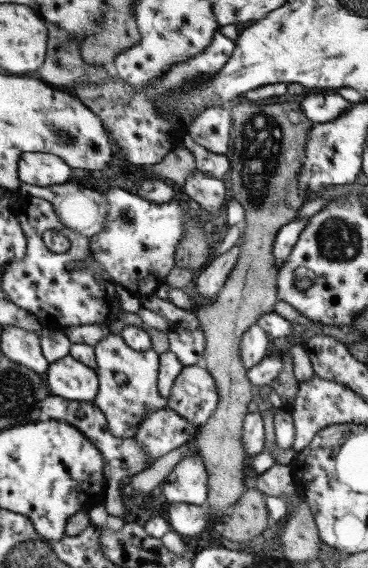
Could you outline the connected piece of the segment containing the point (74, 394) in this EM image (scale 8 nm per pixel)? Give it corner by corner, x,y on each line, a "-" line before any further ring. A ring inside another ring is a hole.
66,356
49,365
45,382
49,393
66,400
94,401
99,392
99,380
95,370
82,362

